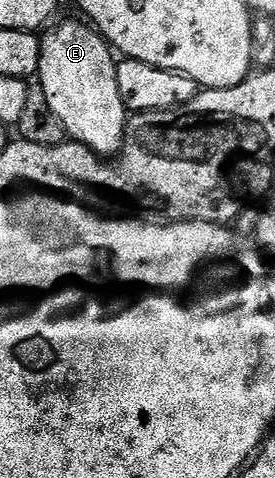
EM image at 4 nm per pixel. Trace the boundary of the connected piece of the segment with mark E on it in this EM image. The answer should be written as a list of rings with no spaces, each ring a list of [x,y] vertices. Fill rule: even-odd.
[[[60,24],[43,33],[38,82],[61,129],[68,131],[75,143],[85,144],[97,156],[112,158],[124,144],[126,123],[122,94],[118,94],[118,60],[95,27],[84,24]]]

